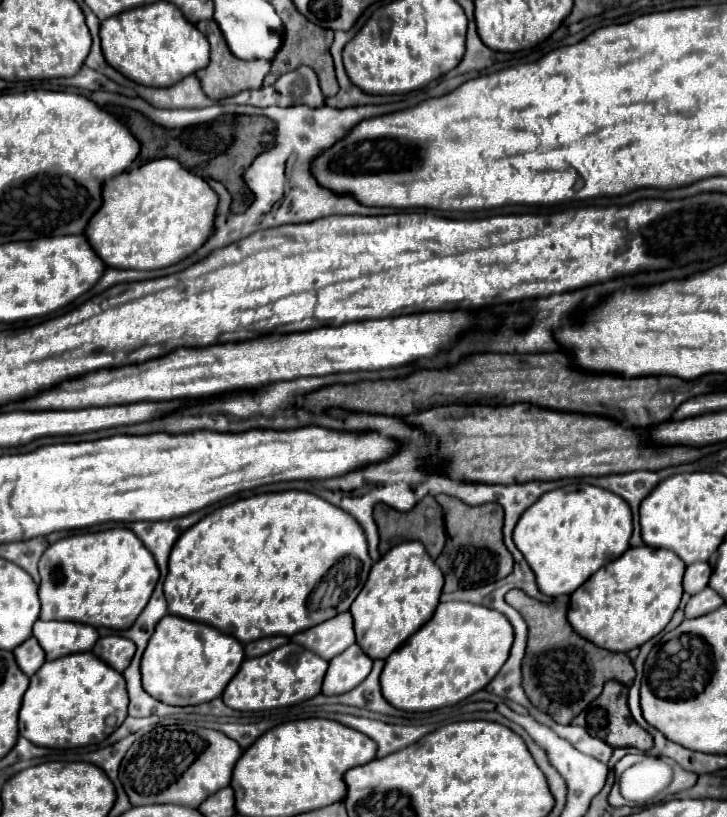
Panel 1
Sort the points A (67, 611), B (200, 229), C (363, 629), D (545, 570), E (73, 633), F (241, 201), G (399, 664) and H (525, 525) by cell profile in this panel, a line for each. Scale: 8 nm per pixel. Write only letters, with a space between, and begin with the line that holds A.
A
B
C
D H
E
F
G

